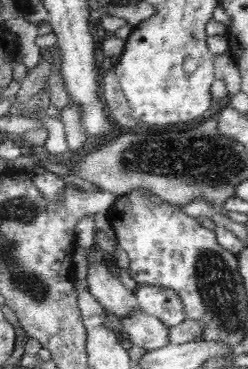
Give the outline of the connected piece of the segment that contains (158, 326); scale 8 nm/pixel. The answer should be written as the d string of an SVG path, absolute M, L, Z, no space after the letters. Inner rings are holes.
M142 310L126 317L123 325L129 340L146 351L170 344L170 328L155 316L150 316Z

